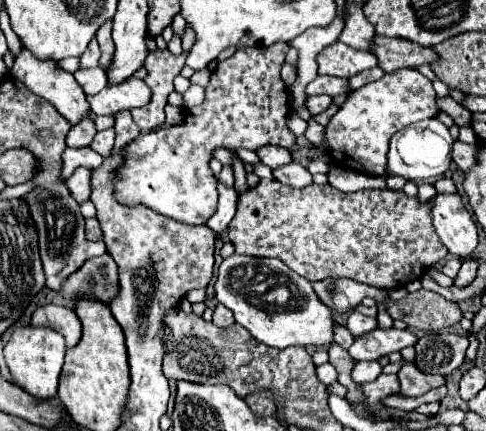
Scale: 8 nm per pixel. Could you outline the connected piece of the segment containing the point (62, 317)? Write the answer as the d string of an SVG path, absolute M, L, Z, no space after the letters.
M43 305L37 307L31 319L31 325L49 325L51 329L59 331L65 335L67 347L75 347L81 339L81 321L77 313L69 307L59 307L59 305Z

